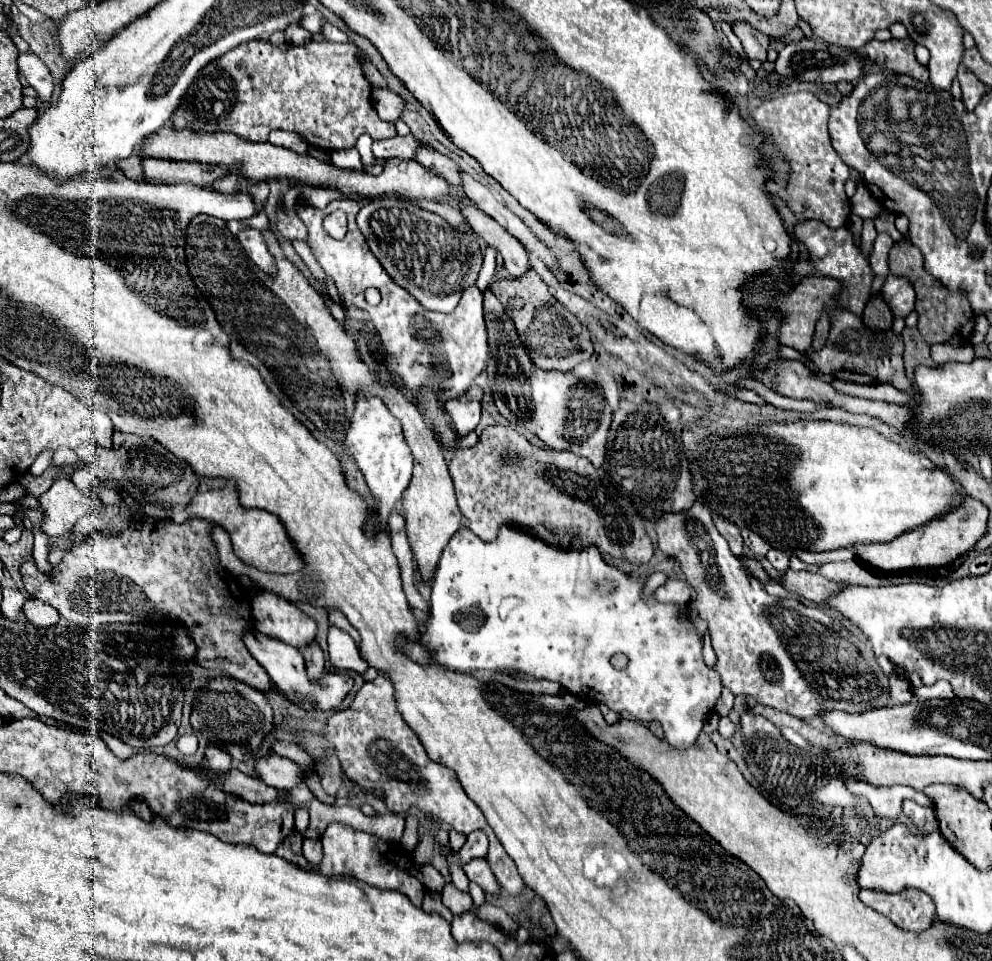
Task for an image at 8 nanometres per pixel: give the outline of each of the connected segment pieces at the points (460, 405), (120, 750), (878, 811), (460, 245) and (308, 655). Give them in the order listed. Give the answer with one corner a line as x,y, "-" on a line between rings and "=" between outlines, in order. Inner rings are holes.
471,385
461,397
443,401
445,411
449,413
453,429
457,429
459,437
465,437
469,431
477,427
481,415
481,399
483,399
481,389
477,385
=
100,733
101,738
105,739
105,743
107,743
107,747
117,755
117,757
123,757
123,759
129,759
129,757
133,757
133,755
139,755
139,753
143,753
143,751
137,751
137,749
133,749
133,747
129,747
127,743
123,743
121,739
117,739
117,737
111,737
109,733
=
851,779
847,783
847,787
855,795
864,795
878,819
895,820
900,814
901,802
908,798
923,807
927,807
927,805
933,807
933,801
929,801
929,797
925,793
917,793
916,790
908,786
875,788
864,782
-
891,809
895,812
890,812
=
395,197
373,199
361,207
357,225
387,275
425,309
451,313
461,299
463,287
467,289
477,281
483,265
483,247
471,233
453,229
431,211
=
313,641
313,645
305,645
303,657
305,657
305,667
311,679
319,679
325,673
325,661
323,661
323,651
319,647
317,641

